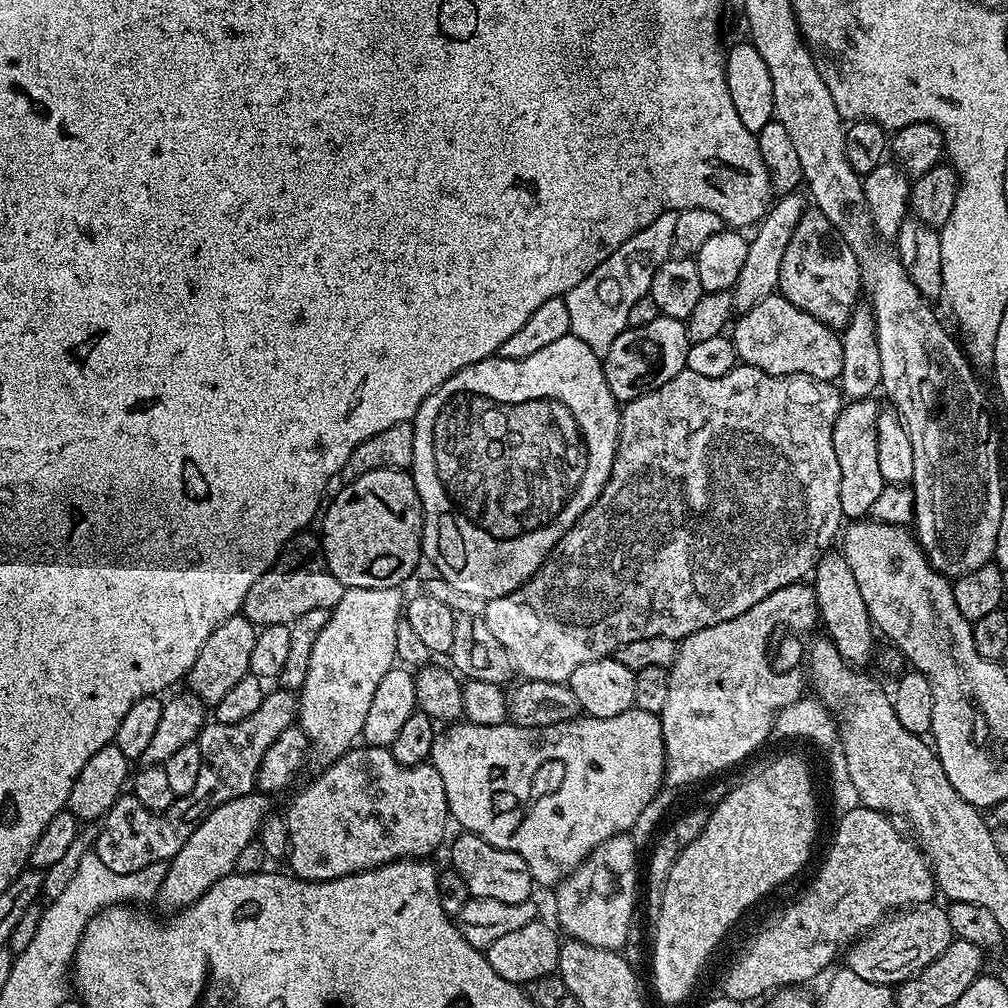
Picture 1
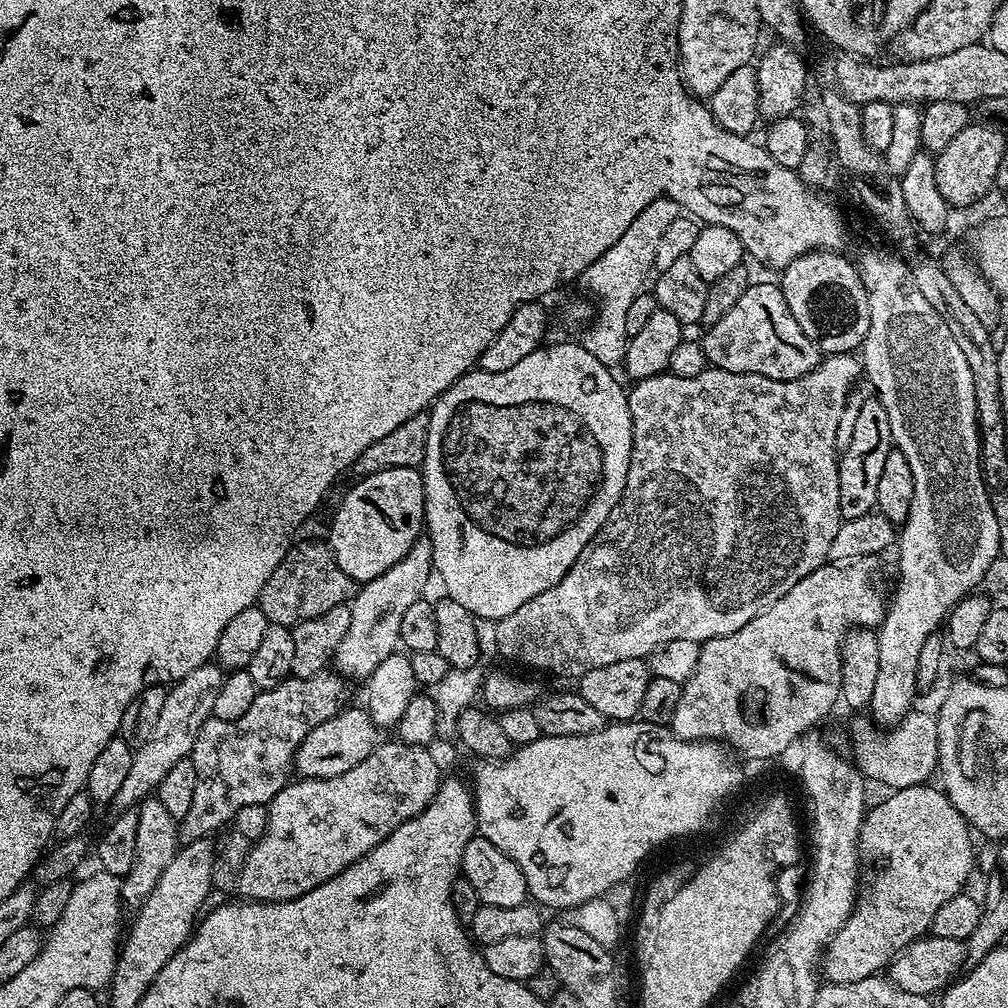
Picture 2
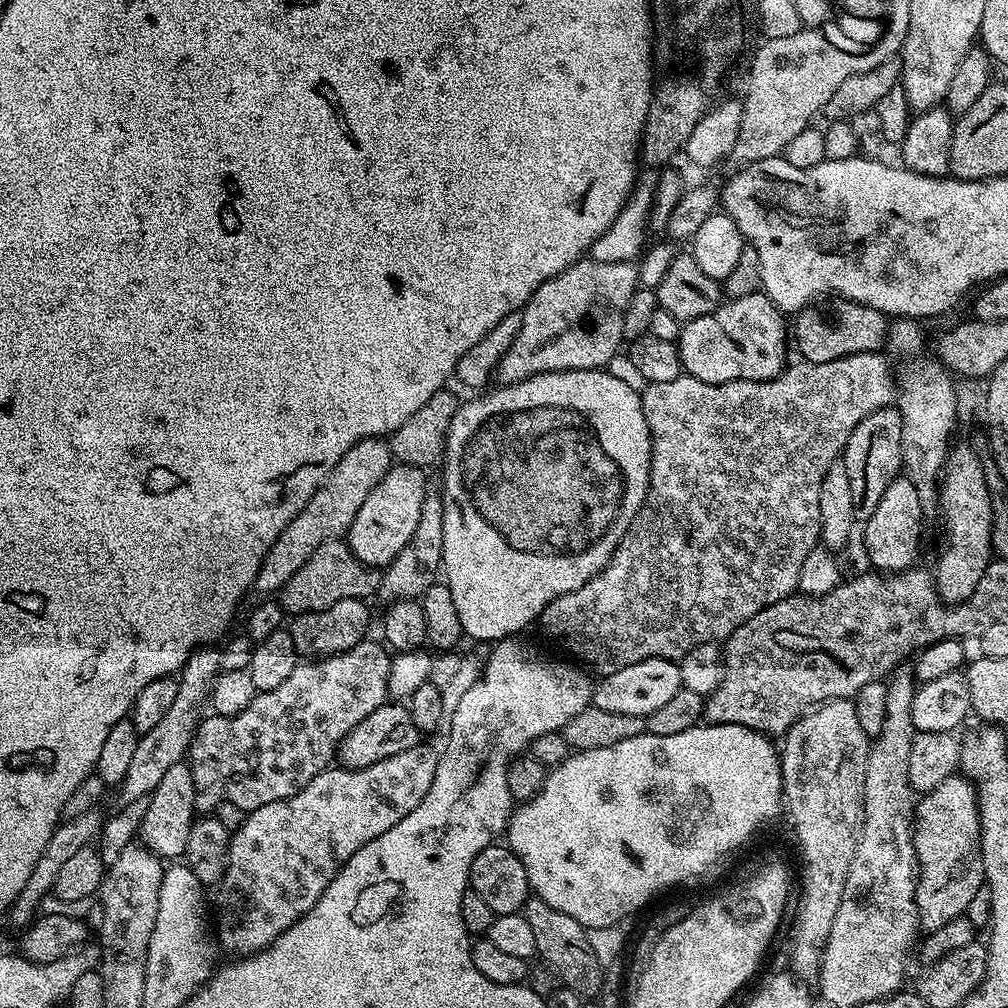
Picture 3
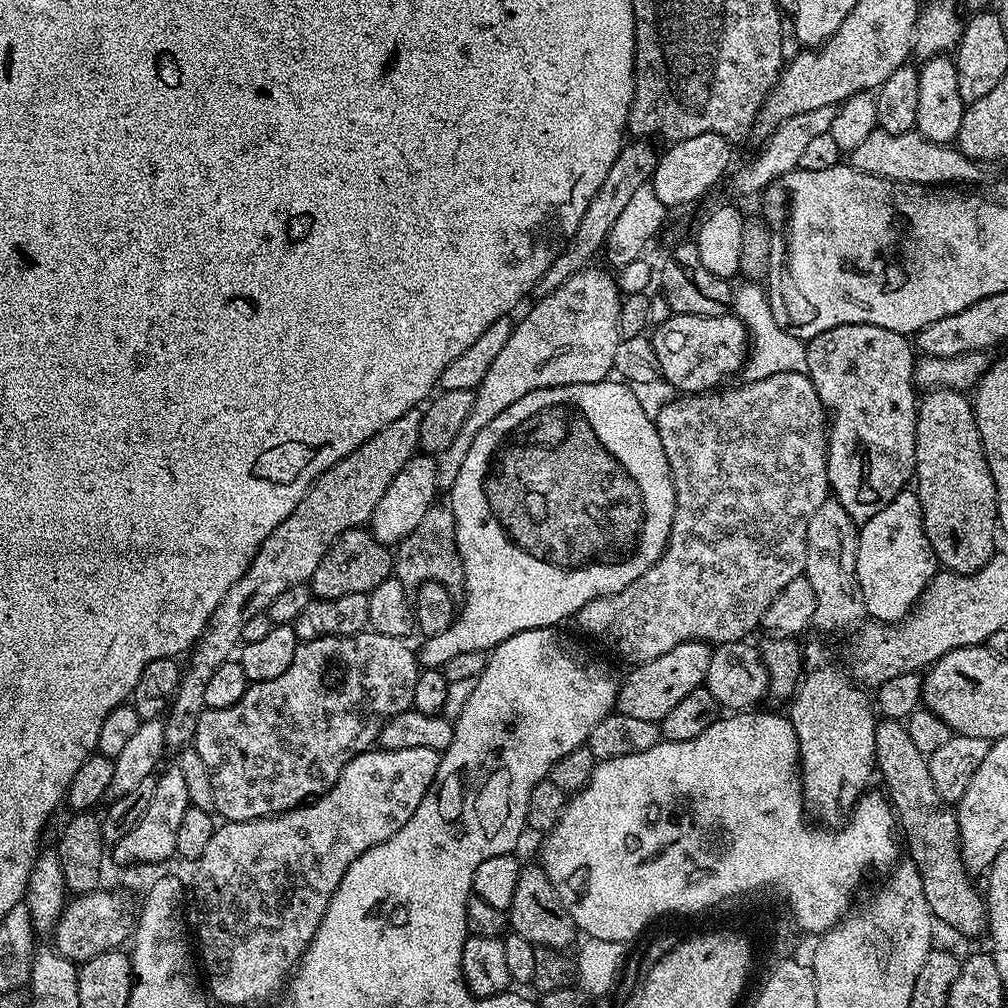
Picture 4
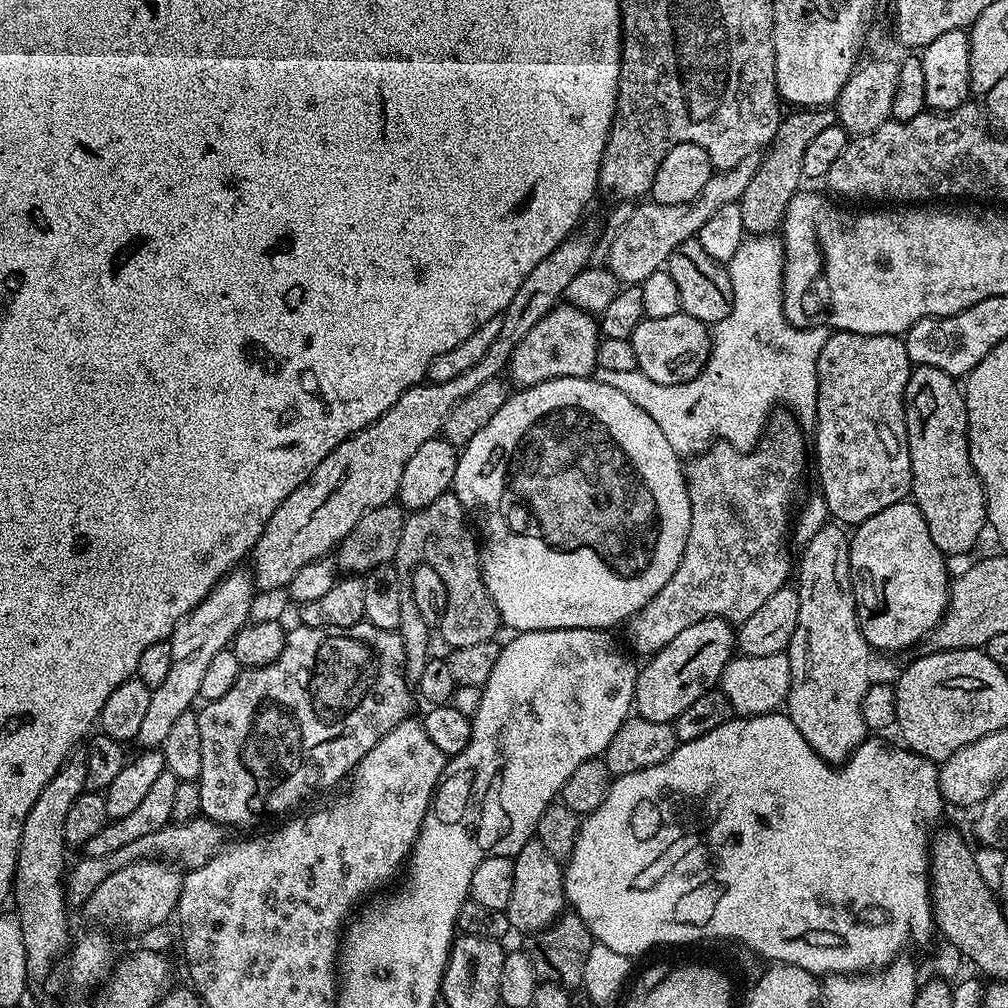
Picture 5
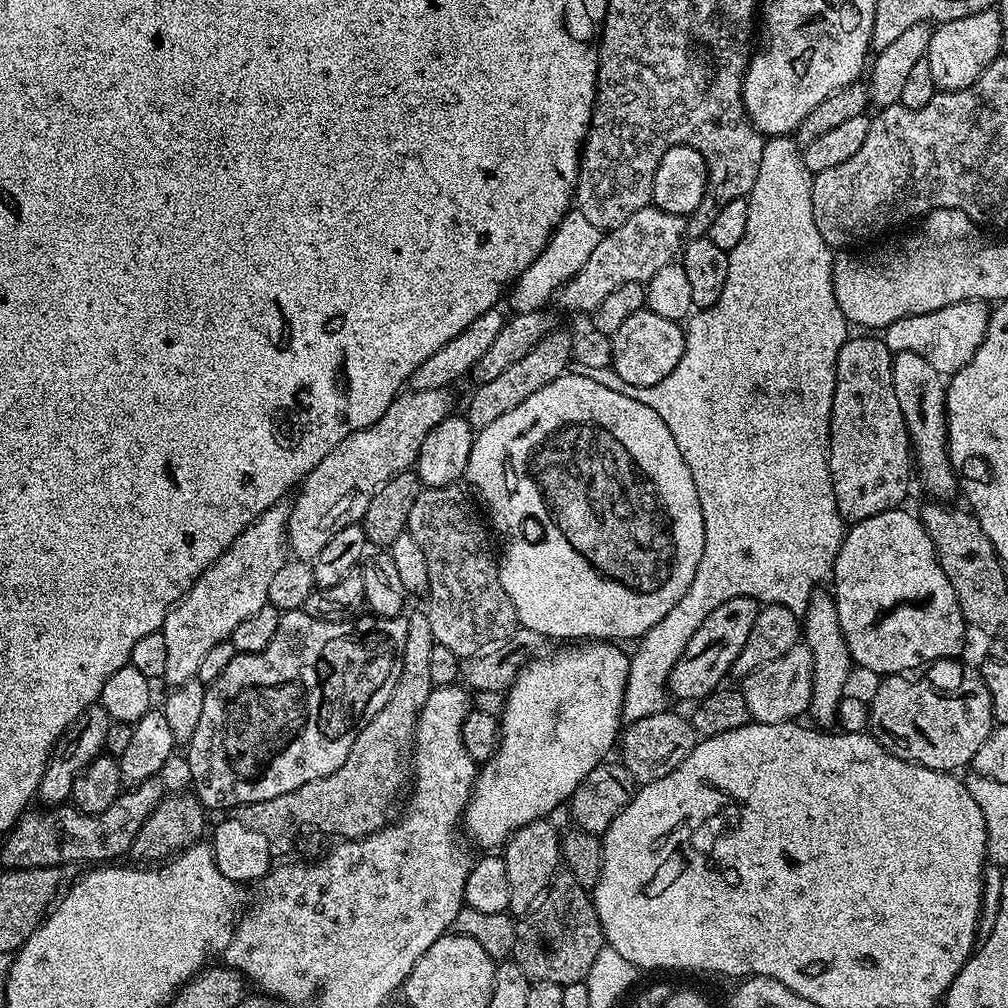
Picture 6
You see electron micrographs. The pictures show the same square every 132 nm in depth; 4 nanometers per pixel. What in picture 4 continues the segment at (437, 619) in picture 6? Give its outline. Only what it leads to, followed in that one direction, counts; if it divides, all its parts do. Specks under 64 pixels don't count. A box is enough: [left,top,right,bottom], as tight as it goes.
[394,502,464,598]

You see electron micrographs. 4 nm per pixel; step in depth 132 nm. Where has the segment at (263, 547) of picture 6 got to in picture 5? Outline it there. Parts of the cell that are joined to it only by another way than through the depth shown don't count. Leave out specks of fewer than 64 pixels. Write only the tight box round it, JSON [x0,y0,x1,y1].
[135,566,257,750]

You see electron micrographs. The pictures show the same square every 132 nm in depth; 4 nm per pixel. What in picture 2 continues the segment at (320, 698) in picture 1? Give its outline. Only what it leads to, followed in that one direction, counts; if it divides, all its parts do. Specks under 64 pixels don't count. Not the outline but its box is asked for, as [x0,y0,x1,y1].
[334,534,433,681]

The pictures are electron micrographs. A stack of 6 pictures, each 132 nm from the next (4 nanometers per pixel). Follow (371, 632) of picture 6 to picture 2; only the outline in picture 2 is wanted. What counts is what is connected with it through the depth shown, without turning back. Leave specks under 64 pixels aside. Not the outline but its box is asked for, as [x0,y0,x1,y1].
[182,670,345,841]

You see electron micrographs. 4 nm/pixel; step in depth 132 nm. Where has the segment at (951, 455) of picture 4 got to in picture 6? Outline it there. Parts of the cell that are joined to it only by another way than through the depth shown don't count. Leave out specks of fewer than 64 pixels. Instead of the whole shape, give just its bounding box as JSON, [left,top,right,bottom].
[892,352,958,501]

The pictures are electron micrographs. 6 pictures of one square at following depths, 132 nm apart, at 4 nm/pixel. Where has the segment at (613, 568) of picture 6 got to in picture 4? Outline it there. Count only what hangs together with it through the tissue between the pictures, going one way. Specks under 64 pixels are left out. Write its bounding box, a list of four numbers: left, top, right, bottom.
[422,378,676,668]

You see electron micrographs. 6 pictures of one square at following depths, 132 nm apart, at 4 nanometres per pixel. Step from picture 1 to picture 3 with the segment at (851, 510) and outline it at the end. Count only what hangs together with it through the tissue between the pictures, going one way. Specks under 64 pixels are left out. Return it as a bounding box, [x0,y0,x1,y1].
[842,406,904,521]

